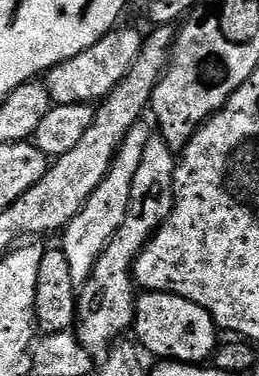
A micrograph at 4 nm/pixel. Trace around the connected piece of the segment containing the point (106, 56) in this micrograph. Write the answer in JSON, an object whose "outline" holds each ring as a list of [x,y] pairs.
{"outline":[[[122,27],[101,37],[101,41],[85,49],[85,53],[77,53],[77,57],[69,57],[69,61],[58,63],[46,72],[45,86],[54,106],[78,103],[95,105],[106,99],[109,93],[113,93],[113,89],[117,89],[117,85],[126,77],[129,69],[133,69],[133,61],[137,61],[137,53],[141,53],[145,38],[144,32]]]}

